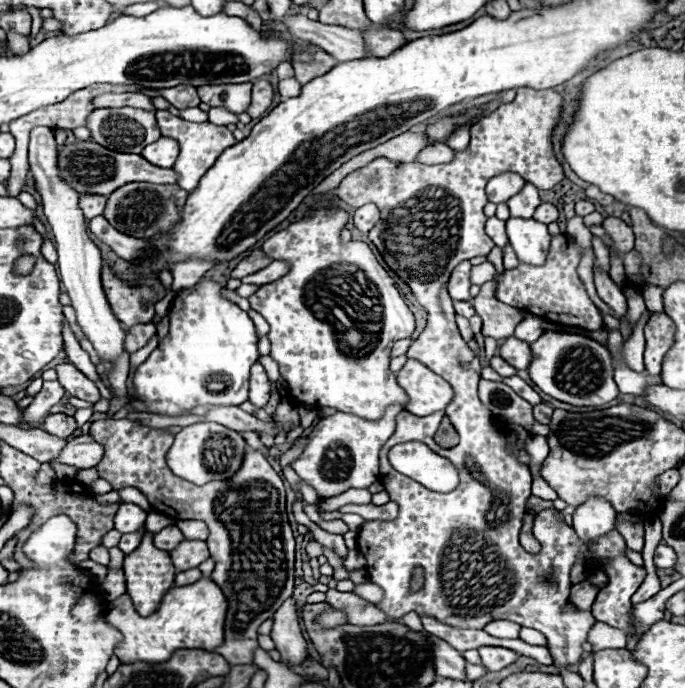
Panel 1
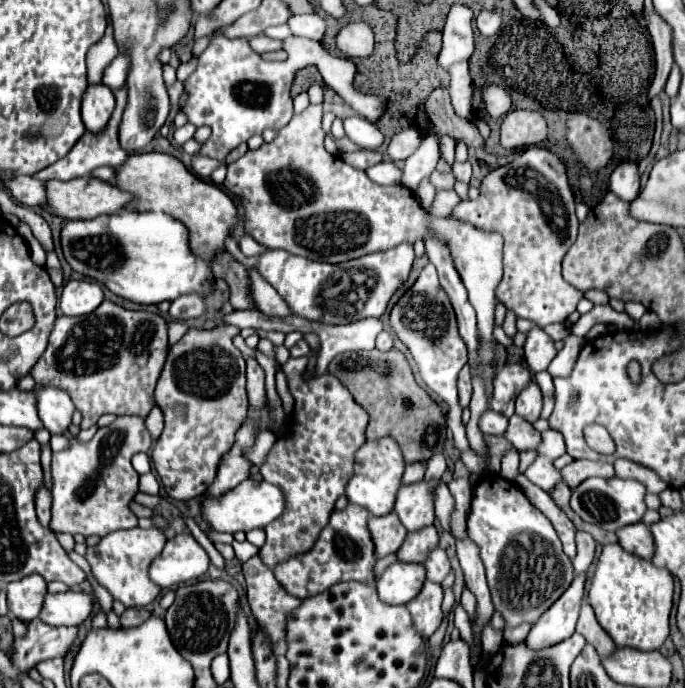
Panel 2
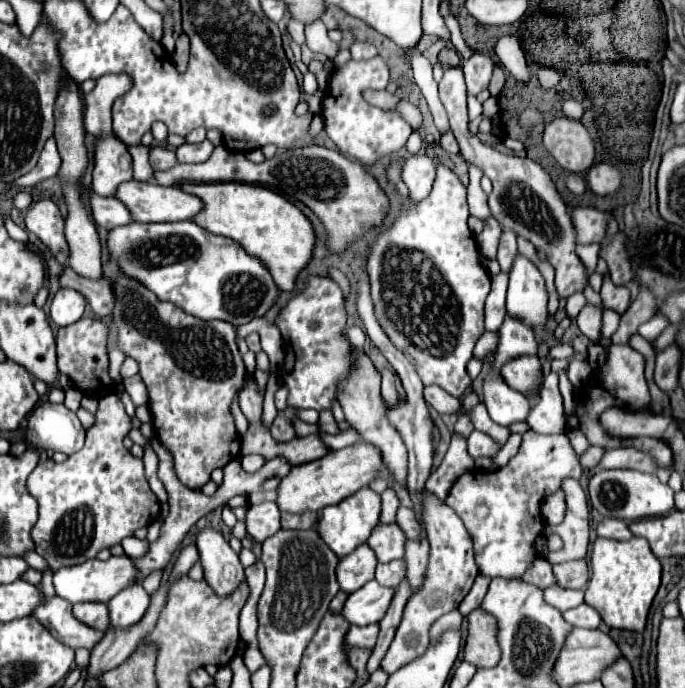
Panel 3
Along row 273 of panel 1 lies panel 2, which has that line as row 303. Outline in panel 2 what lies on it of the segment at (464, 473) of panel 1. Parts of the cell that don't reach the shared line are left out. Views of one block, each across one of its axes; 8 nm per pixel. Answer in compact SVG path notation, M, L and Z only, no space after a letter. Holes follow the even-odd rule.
M430 262L424 266L424 270L420 272L414 286L408 292L404 292L404 296L394 304L394 308L390 312L390 328L414 356L420 376L426 382L426 386L432 392L436 392L442 398L442 402L446 404L446 408L448 408L446 424L454 434L456 448L460 448L462 452L468 450L470 446L466 440L464 426L460 422L462 408L458 404L458 390L456 390L458 372L468 362L468 350L466 350L462 336L458 334L458 322L456 322L454 308L448 300L448 294L440 286L438 272Z

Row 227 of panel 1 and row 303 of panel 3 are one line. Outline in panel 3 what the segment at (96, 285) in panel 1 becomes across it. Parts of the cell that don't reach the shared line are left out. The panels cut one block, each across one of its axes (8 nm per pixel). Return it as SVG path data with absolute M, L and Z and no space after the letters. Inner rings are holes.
M60 288L56 292L56 296L52 298L50 318L58 326L70 326L70 324L74 324L74 322L78 322L82 318L84 308L86 308L86 300L84 300L84 296L80 292Z

